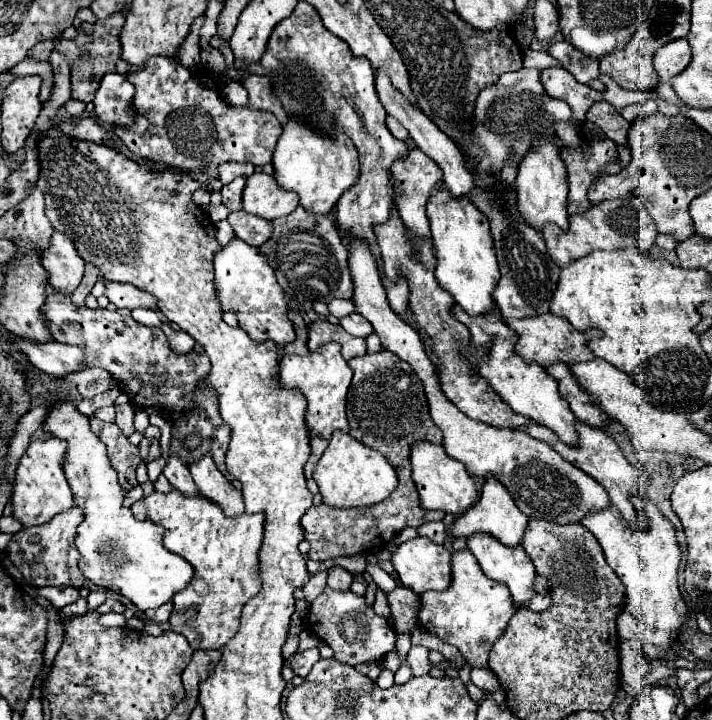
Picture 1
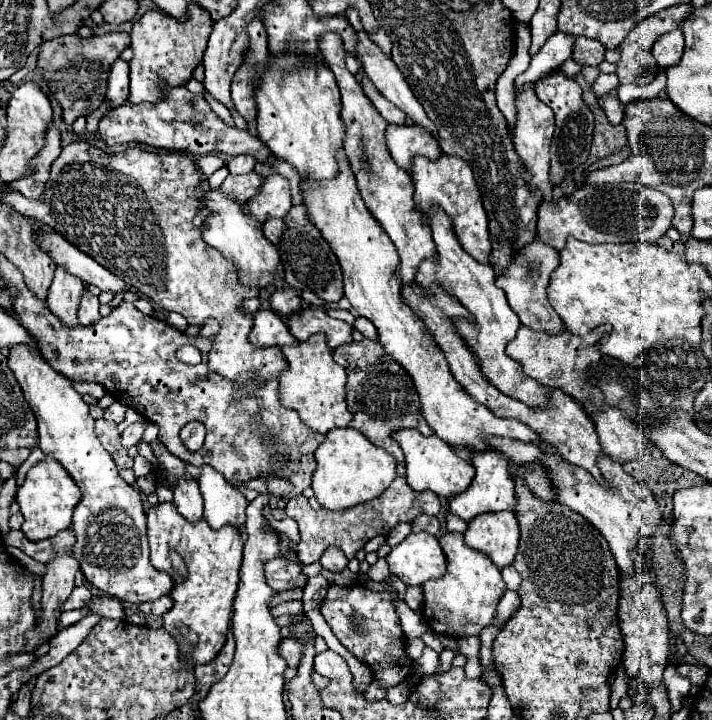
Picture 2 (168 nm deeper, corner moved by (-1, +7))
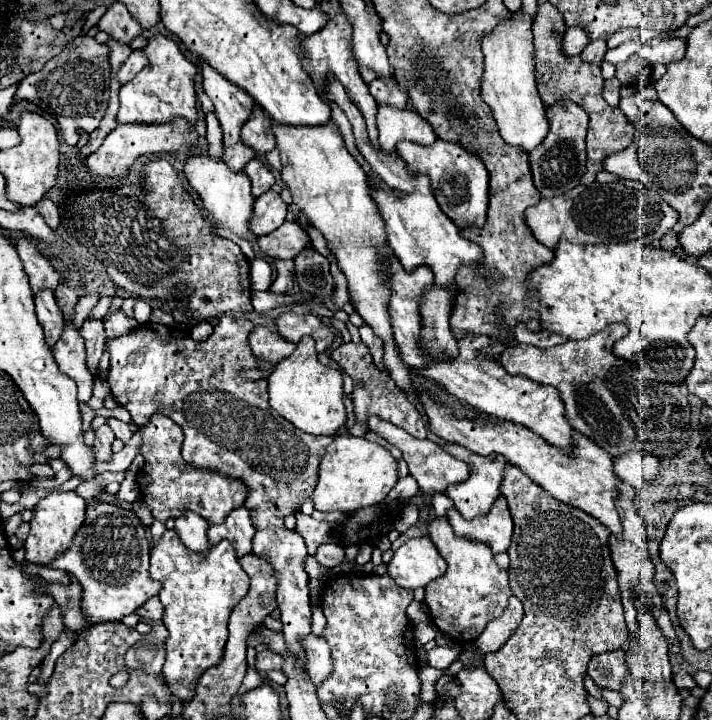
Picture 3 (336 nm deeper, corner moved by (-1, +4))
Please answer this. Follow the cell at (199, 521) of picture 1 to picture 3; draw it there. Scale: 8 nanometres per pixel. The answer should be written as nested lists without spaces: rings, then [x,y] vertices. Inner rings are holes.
[[[166,529],[160,541],[152,545],[150,575],[162,583],[158,597],[164,605],[162,623],[168,629],[166,663],[162,673],[170,685],[170,691],[178,699],[190,701],[202,673],[208,667],[218,665],[222,659],[228,639],[226,623],[232,607],[238,599],[242,599],[242,595],[246,595],[248,575],[238,565],[236,551],[228,541],[210,545],[206,553],[196,553],[180,541],[174,529]]]

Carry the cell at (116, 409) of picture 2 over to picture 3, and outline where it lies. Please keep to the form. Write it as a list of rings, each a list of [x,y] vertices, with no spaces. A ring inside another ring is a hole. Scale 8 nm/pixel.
[[[108,417],[106,419],[106,423],[110,425],[110,429],[114,431],[114,435],[116,435],[116,439],[120,439],[120,441],[128,441],[130,437],[132,437],[132,431],[130,431],[130,427],[128,427],[128,423],[122,423],[120,419],[116,419],[116,417]]]

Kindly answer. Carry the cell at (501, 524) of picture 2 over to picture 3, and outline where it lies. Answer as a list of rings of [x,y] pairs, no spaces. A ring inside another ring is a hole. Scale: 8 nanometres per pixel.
[[[500,497],[488,515],[466,521],[456,509],[448,511],[448,521],[458,537],[486,543],[492,553],[504,553],[510,547],[512,539],[512,517],[506,505],[506,499]]]

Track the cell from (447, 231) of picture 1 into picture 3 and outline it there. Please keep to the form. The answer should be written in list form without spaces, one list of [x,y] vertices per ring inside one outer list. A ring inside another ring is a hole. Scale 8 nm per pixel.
[[[438,139],[430,147],[416,143],[398,143],[398,155],[406,163],[408,173],[426,175],[440,209],[460,227],[482,227],[488,209],[488,171],[482,161],[466,149]]]

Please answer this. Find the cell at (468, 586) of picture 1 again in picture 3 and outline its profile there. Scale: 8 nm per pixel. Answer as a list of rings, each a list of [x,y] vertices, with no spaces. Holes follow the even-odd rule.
[[[434,519],[428,525],[428,537],[448,563],[446,573],[430,581],[426,587],[424,603],[428,607],[430,619],[440,633],[448,635],[456,643],[470,643],[484,631],[488,621],[500,617],[506,609],[508,597],[512,595],[508,571],[494,563],[494,555],[488,545],[456,537],[448,519]]]

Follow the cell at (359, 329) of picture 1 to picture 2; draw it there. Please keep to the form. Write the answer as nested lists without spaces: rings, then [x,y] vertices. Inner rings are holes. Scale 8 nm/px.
[[[358,318],[358,320],[356,320],[356,324],[354,324],[354,328],[356,328],[356,330],[360,330],[364,338],[370,338],[370,340],[378,340],[376,328],[374,328],[374,324],[372,324],[370,320],[366,320],[366,318]]]

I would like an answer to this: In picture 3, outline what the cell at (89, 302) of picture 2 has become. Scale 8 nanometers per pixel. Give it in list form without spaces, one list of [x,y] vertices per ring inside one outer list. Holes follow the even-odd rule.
[[[88,317],[88,319],[84,321],[84,325],[82,325],[80,331],[82,331],[82,337],[84,337],[84,341],[86,341],[86,353],[88,353],[86,363],[88,363],[88,369],[90,369],[92,373],[96,373],[98,361],[100,361],[100,357],[102,357],[102,353],[104,353],[104,341],[106,341],[104,323],[102,323],[102,319],[92,319],[92,317]]]

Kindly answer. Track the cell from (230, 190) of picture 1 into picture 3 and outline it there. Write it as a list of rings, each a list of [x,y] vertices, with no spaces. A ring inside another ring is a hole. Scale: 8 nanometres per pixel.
[[[252,159],[246,167],[244,167],[244,173],[250,177],[252,181],[252,195],[254,197],[260,197],[262,193],[266,193],[272,185],[274,185],[274,175],[272,171],[258,159]]]

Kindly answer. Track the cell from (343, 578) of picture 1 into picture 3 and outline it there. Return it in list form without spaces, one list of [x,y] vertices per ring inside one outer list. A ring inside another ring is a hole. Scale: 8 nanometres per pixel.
[[[324,543],[324,545],[318,547],[318,551],[316,551],[314,557],[324,567],[332,569],[332,567],[336,567],[336,565],[340,565],[344,561],[344,549],[340,545],[336,545],[336,543]]]

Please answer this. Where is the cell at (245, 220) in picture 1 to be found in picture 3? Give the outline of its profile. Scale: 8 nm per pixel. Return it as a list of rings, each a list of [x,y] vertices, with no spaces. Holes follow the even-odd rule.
[[[282,223],[276,231],[258,237],[260,249],[274,259],[294,259],[306,245],[310,245],[308,235],[298,223]]]

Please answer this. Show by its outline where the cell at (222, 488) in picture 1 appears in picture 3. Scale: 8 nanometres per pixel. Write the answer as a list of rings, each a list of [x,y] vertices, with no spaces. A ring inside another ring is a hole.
[[[242,505],[242,507],[236,507],[236,511],[232,511],[222,523],[210,525],[208,539],[210,539],[210,543],[228,539],[234,545],[238,557],[242,557],[252,551],[254,533],[256,533],[256,529],[252,523],[252,511],[248,511]]]

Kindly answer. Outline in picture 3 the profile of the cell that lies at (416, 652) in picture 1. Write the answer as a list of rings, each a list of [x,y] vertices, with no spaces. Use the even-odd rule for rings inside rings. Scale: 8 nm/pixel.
[[[434,647],[432,651],[428,651],[428,665],[436,669],[446,669],[456,659],[458,659],[456,647]]]

